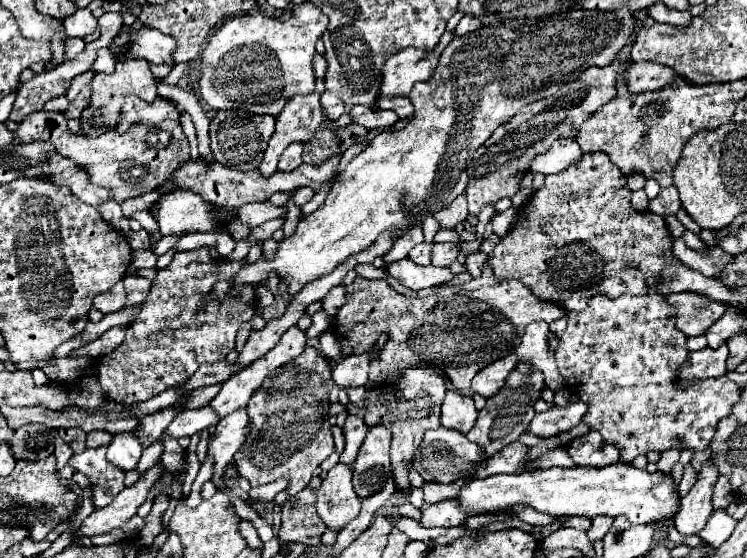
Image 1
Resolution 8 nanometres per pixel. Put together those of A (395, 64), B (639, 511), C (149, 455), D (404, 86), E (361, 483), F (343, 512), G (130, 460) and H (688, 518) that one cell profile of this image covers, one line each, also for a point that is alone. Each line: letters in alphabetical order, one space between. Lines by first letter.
A D
B
C
E
F
G
H

